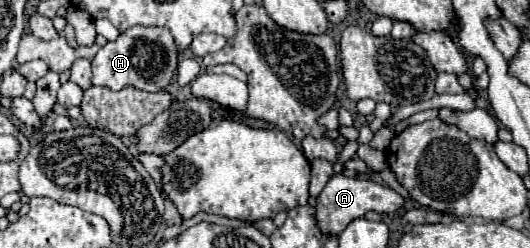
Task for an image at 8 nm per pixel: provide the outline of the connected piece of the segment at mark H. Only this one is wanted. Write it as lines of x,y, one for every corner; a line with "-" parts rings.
144,25
130,27
124,33
120,33
116,41
110,41
104,47
100,47
96,57
92,59
92,71
94,71
92,85
110,87
112,91
120,91
126,85
148,93
162,91
170,85
170,81
176,75
178,59
180,59
178,55
180,53
170,29
144,27

